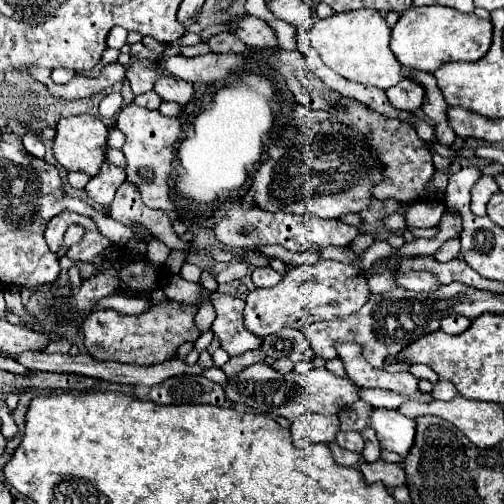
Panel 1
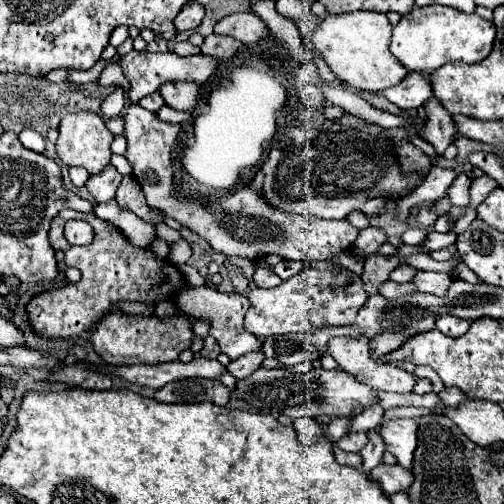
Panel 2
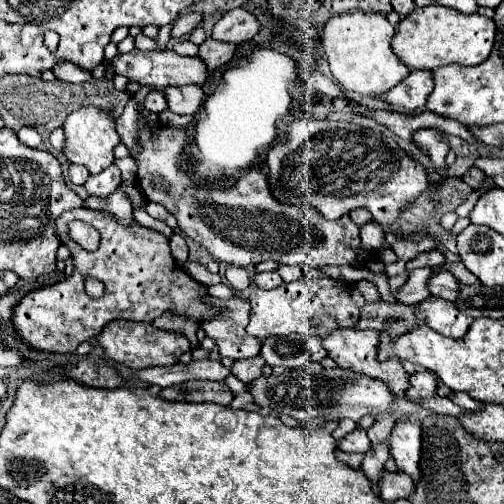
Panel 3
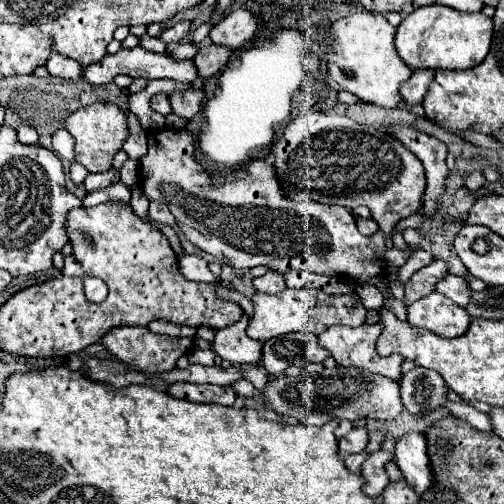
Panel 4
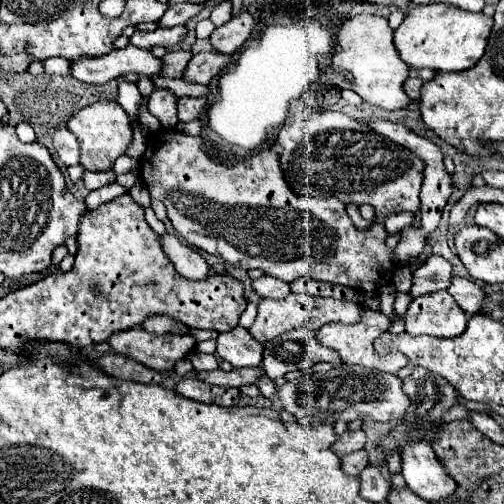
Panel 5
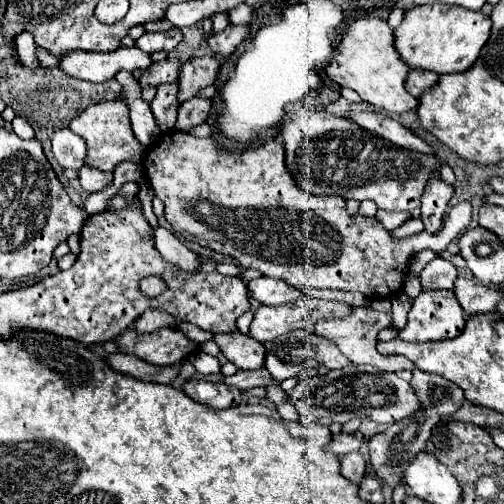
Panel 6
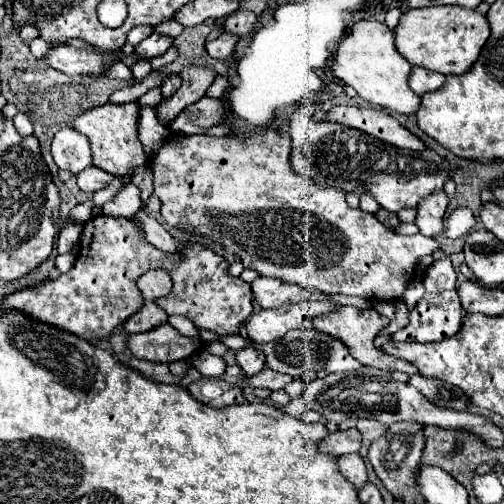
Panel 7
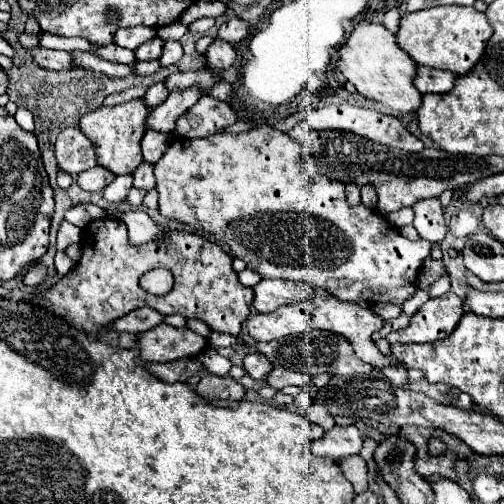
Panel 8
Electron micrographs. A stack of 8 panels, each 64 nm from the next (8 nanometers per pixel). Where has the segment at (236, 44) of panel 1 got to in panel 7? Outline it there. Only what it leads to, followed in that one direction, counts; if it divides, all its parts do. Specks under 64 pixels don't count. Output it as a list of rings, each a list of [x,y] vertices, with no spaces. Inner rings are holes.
[[[184,66],[178,76],[182,78],[180,90],[172,96],[172,100],[164,100],[164,108],[156,108],[160,124],[170,124],[188,104],[200,100],[208,86],[214,82],[216,72],[210,66]]]

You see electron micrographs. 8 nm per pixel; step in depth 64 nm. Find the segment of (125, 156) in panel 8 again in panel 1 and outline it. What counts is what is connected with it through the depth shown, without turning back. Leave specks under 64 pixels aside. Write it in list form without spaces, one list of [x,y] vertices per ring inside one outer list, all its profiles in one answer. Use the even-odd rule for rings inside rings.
[[[78,114],[78,116],[68,116],[62,118],[56,124],[56,136],[54,136],[54,156],[58,160],[58,164],[62,168],[66,168],[68,172],[76,170],[76,172],[86,172],[88,176],[96,176],[106,152],[106,136],[108,130],[102,124],[100,118],[94,118],[90,114]]]

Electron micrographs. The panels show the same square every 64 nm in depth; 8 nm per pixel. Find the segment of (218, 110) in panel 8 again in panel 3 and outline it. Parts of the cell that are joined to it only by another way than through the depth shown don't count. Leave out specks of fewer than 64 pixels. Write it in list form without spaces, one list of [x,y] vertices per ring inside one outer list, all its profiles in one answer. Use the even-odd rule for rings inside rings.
[[[192,84],[192,86],[168,86],[162,90],[168,102],[168,108],[176,114],[194,114],[198,106],[202,104],[202,88]]]

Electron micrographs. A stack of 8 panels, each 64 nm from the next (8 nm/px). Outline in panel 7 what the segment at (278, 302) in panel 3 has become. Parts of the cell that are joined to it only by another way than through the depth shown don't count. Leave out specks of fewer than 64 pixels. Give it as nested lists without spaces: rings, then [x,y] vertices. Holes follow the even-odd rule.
[[[304,300],[298,304],[286,304],[274,310],[260,310],[246,322],[248,336],[252,342],[264,344],[284,336],[288,330],[312,328],[316,316],[330,314],[334,304],[330,300]]]

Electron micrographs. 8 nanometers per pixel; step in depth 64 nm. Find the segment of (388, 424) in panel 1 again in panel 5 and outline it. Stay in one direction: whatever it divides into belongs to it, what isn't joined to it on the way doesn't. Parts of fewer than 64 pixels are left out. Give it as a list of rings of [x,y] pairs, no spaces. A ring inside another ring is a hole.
[[[414,440],[400,448],[402,476],[406,486],[428,502],[436,502],[454,492],[452,480],[432,454],[428,440]]]

